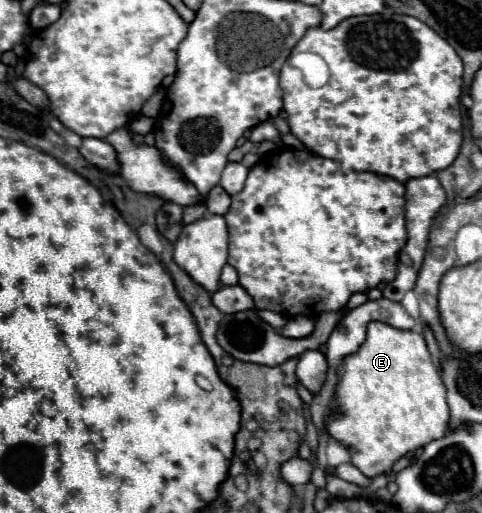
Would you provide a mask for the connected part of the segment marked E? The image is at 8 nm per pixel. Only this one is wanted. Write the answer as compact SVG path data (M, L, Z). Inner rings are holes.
M372 320L366 342L344 362L330 412L328 434L350 448L352 464L366 478L384 474L406 452L444 436L450 412L444 384L424 336L416 330L398 330Z

